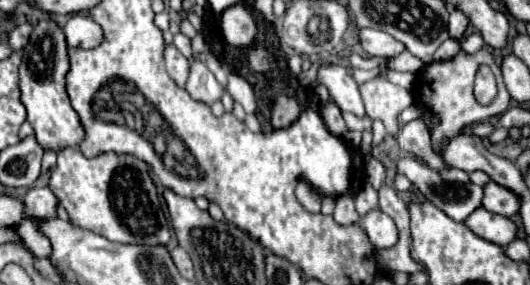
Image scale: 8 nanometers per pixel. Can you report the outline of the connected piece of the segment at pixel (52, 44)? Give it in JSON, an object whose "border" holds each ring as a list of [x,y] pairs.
{"border":[[[40,20],[34,26],[30,40],[22,50],[20,90],[22,90],[22,102],[28,112],[28,122],[34,128],[36,140],[44,148],[54,148],[54,150],[60,150],[64,146],[76,148],[78,142],[84,138],[80,118],[66,94],[68,70],[70,70],[70,60],[62,28],[58,26],[56,20]]]}

